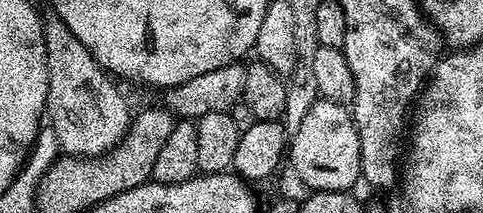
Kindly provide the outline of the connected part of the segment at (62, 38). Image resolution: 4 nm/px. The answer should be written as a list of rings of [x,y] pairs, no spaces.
[[[45,18],[43,24],[48,66],[47,122],[52,122],[50,129],[56,134],[63,154],[77,155],[79,159],[99,159],[127,137],[133,112],[128,112],[123,93],[112,84],[115,83],[113,76],[98,65],[90,49],[74,37],[63,20]]]

